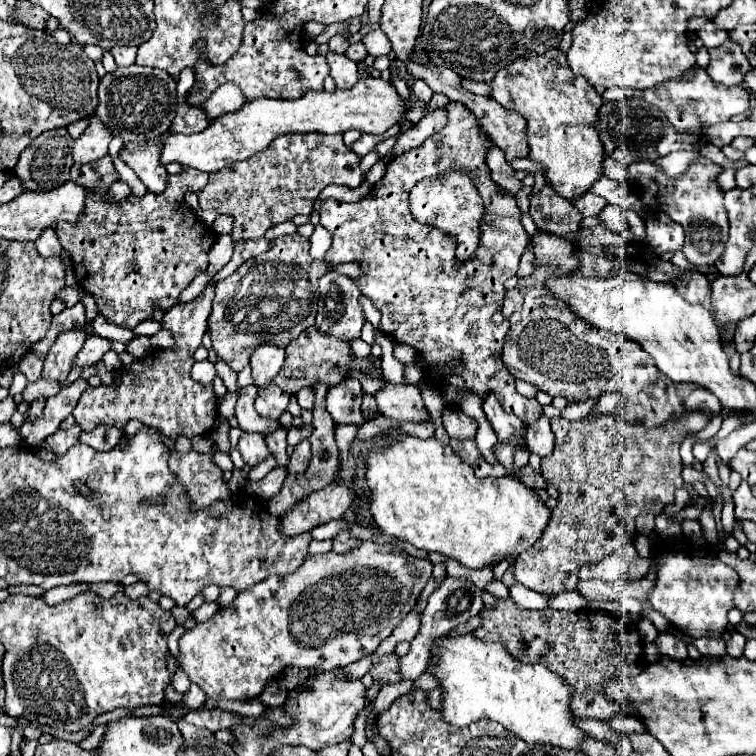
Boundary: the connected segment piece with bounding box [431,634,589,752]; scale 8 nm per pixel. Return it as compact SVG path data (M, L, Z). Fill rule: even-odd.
M471 634L441 638L431 652L433 658L439 658L433 674L441 680L441 712L449 724L467 726L477 720L493 720L525 742L583 752L581 742L589 734L575 726L575 716L569 706L573 688L559 674L549 672L543 664L523 664L509 656L499 642L483 642Z

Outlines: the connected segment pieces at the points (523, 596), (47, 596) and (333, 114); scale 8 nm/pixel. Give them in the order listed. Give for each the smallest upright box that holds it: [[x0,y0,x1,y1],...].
[[509,582,555,610],[43,584,87,604],[161,78,411,172]]

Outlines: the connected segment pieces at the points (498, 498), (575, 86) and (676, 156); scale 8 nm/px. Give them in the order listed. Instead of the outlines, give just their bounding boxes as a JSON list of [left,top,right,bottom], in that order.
[[367,436,551,568],[491,48,605,200],[656,151,698,179]]

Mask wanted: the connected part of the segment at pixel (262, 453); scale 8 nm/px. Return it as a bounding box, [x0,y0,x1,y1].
[239,434,271,466]

